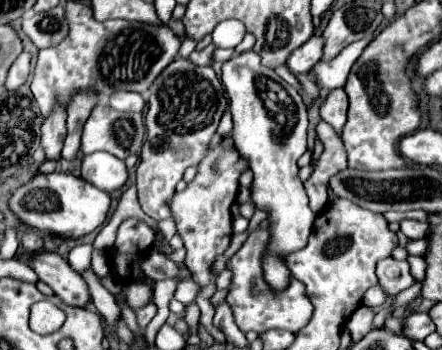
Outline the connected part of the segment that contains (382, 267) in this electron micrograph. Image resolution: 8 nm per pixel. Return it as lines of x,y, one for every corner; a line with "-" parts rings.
384,258
376,266
376,274
378,274
378,286
384,290
388,298
394,298
398,292
414,284
414,278
410,276
408,264
404,260

